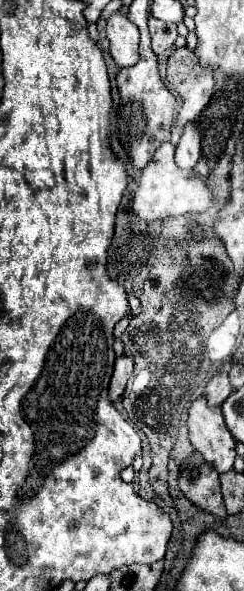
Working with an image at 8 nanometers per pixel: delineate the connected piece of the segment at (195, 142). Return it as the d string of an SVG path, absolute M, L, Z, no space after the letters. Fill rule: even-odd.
M187 123L185 133L175 151L175 161L181 169L193 169L195 163L201 159L201 137L197 123Z

